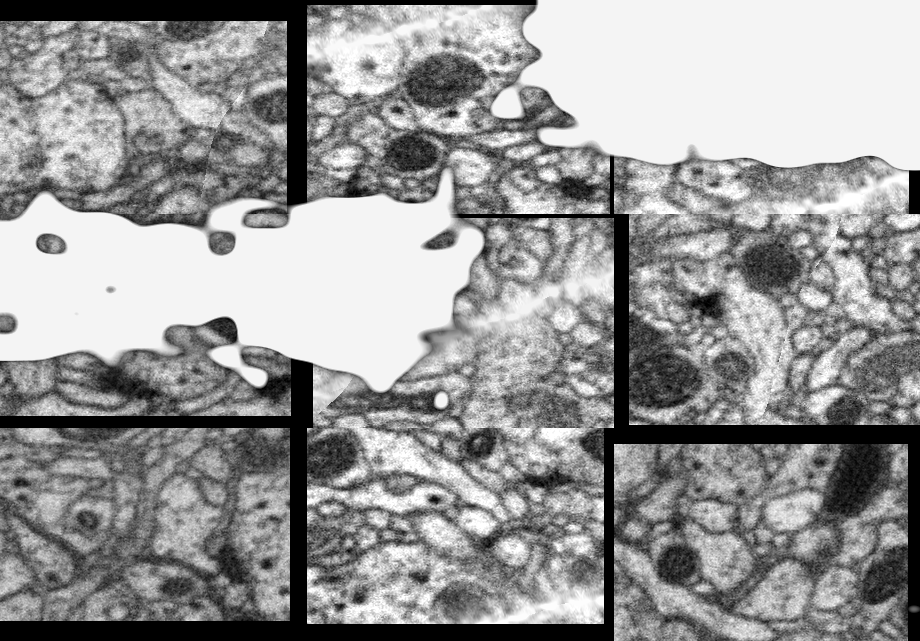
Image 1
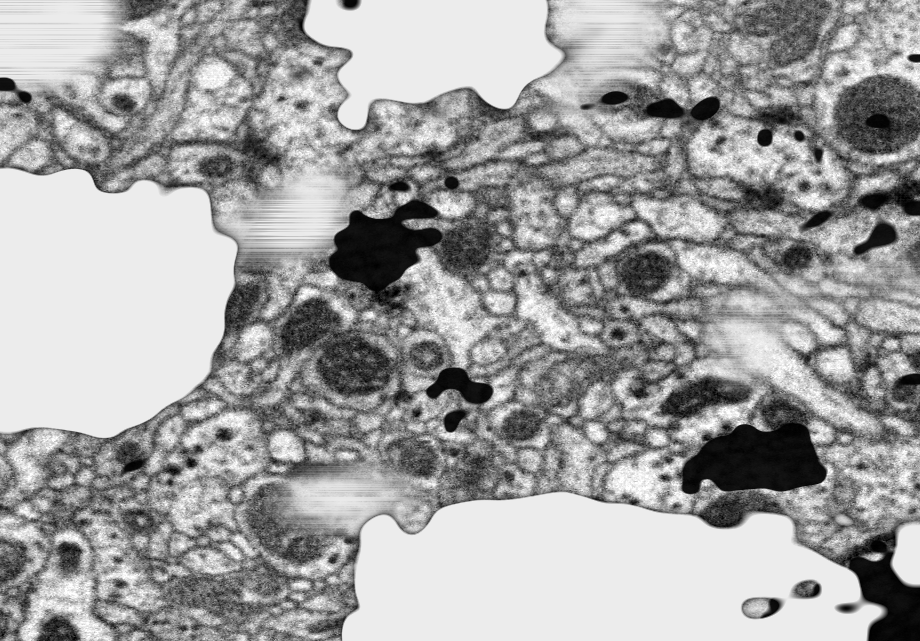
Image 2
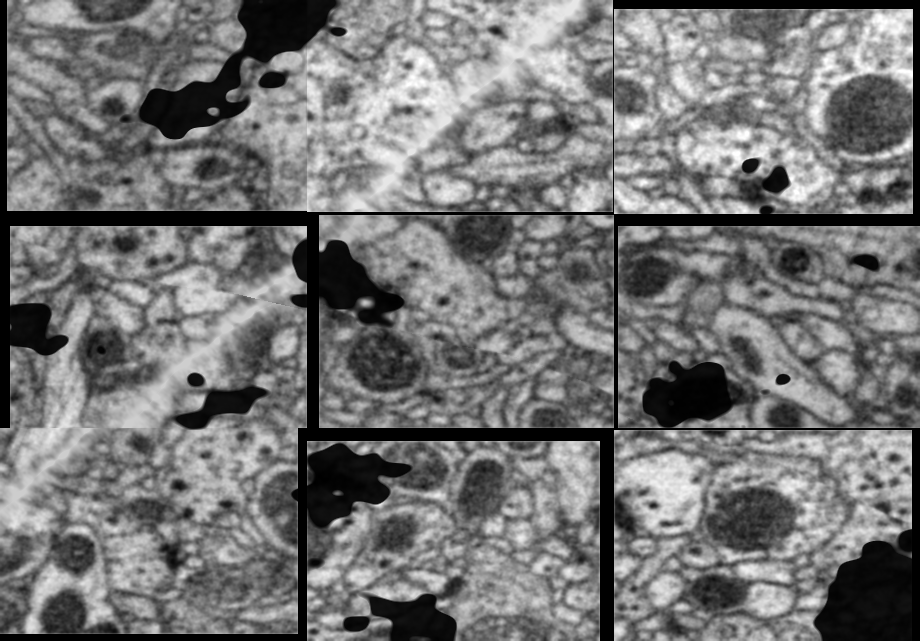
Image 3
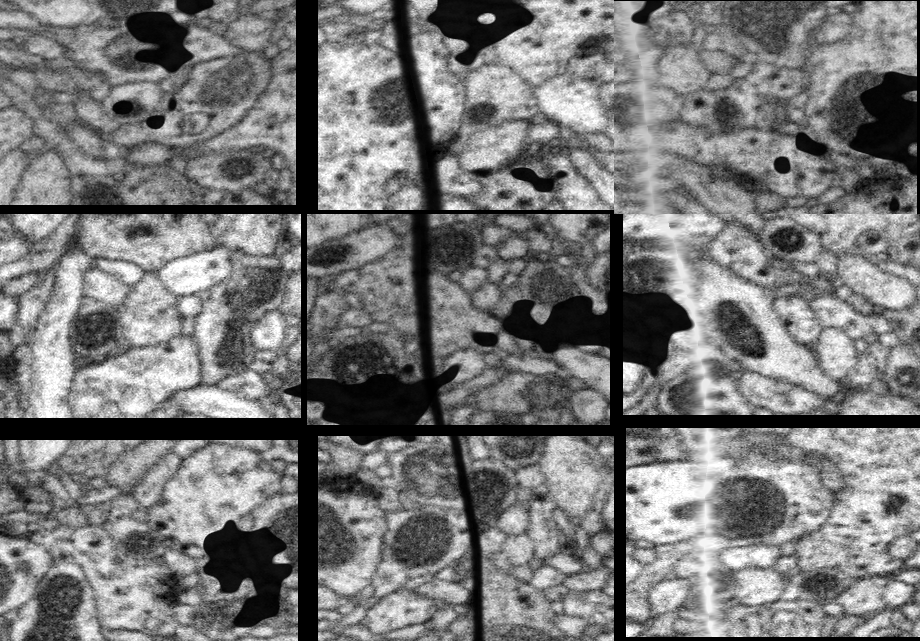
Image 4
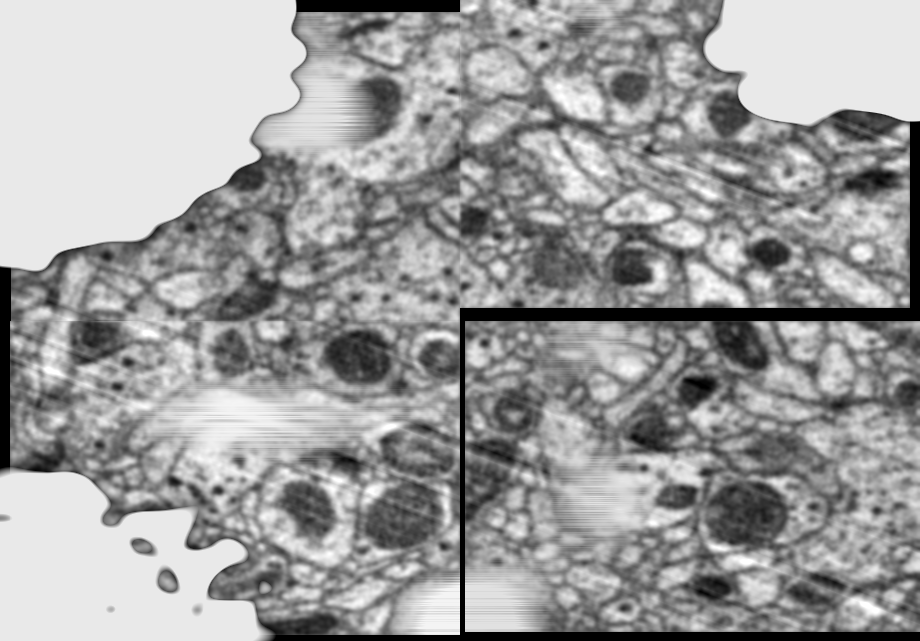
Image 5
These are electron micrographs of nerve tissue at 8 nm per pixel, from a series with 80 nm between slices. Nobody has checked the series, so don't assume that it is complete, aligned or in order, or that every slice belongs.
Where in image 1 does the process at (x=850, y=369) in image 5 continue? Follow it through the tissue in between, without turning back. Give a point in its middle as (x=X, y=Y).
(x=512, y=551)

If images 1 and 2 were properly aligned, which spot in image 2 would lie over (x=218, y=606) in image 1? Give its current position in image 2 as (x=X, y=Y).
(x=251, y=185)

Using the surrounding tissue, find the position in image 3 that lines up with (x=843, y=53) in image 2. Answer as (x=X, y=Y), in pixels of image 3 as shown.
(x=833, y=51)

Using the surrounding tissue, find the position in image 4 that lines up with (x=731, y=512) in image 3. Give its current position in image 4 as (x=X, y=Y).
(x=720, y=500)

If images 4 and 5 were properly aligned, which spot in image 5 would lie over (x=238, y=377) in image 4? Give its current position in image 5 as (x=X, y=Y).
(x=240, y=372)

